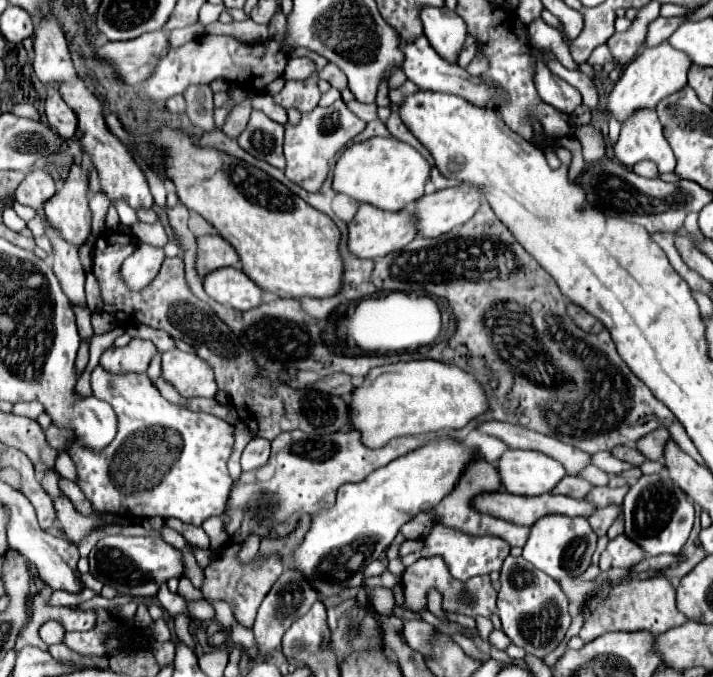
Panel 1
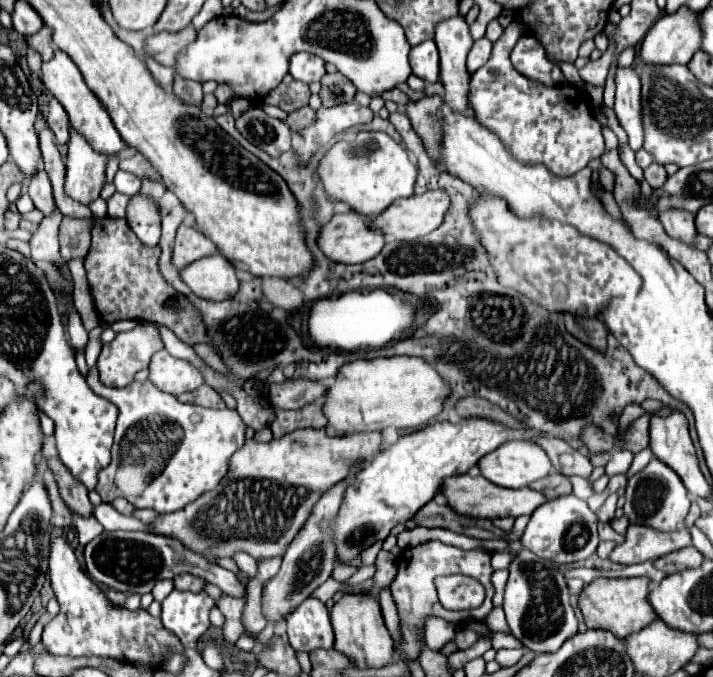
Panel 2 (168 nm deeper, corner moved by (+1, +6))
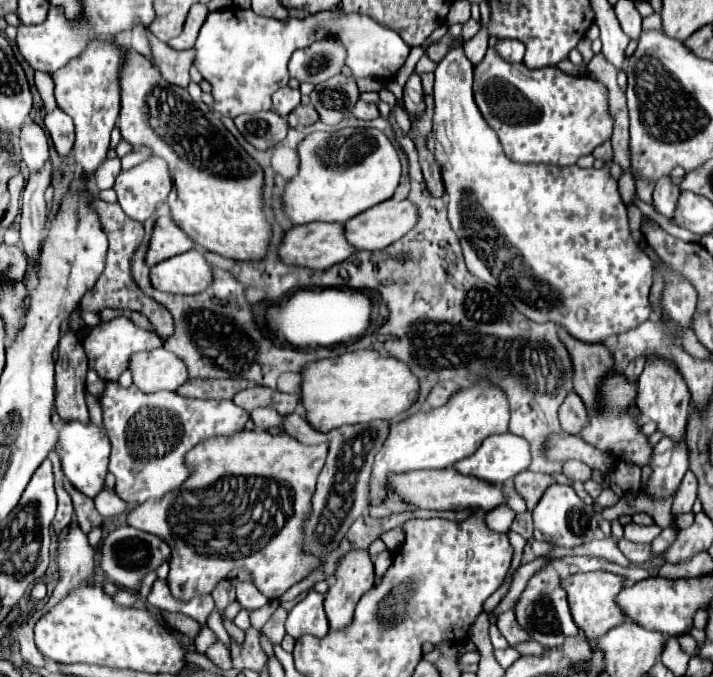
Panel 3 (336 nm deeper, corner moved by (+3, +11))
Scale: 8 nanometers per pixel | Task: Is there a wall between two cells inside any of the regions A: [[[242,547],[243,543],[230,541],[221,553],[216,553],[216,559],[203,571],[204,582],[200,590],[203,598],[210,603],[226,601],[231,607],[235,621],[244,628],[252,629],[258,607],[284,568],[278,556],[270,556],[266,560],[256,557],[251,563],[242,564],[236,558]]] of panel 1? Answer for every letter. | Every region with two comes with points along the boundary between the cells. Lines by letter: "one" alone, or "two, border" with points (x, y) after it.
A: one

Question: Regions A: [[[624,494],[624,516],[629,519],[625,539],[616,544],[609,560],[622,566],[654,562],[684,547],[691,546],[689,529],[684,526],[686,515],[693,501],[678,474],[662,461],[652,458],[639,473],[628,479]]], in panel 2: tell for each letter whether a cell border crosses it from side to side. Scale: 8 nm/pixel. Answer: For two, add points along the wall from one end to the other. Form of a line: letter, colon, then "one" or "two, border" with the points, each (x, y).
A: two, border (629, 524), (643, 524), (662, 532), (670, 532), (683, 525)

